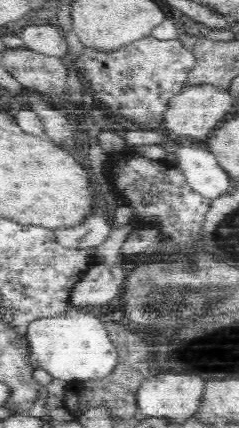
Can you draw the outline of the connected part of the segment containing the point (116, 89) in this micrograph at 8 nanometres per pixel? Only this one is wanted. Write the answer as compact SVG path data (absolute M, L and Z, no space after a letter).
M151 33L115 50L101 50L83 44L79 56L71 59L65 57L65 60L69 62L69 68L76 70L77 76L81 78L81 90L85 92L87 84L87 90L95 96L93 100L99 106L97 110L107 114L122 114L139 128L153 128L153 124L164 120L171 98L186 86L188 74L197 64L194 52L187 50L178 38L159 40Z

